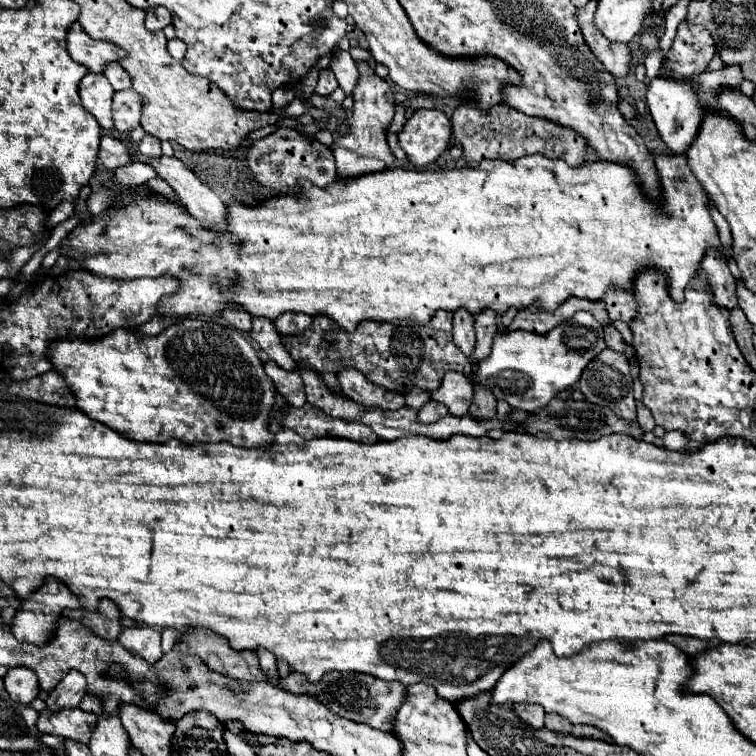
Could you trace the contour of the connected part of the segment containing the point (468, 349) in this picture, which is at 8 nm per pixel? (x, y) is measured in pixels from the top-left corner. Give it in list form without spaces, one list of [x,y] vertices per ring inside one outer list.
[[[458,309],[454,313],[454,343],[456,347],[466,355],[470,357],[472,351],[474,351],[474,345],[476,345],[476,335],[474,335],[474,317],[470,317],[468,311],[464,309]]]

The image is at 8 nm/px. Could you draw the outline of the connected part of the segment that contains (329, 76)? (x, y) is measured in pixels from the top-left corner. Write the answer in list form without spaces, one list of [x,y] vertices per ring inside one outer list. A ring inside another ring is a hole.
[[[324,69],[322,73],[320,73],[320,77],[318,77],[318,85],[316,85],[316,93],[318,95],[330,95],[334,89],[338,87],[338,81],[336,81],[336,77],[334,77],[334,73],[332,73],[332,69]]]

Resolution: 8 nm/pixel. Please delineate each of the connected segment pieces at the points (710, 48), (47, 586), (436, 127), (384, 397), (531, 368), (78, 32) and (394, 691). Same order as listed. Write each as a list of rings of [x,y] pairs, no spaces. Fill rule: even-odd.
[[[680,23],[676,39],[666,53],[666,61],[660,69],[664,77],[686,77],[702,73],[708,67],[708,61],[716,53],[716,43],[708,29],[700,25]]]
[[[46,579],[28,601],[22,601],[22,609],[14,617],[12,635],[16,635],[20,643],[46,645],[56,631],[56,621],[62,617],[62,611],[80,607],[78,597],[72,595],[64,583]]]
[[[418,109],[398,133],[398,143],[416,167],[434,163],[448,147],[452,135],[450,119],[438,109]]]
[[[346,369],[338,373],[338,381],[342,387],[342,393],[350,399],[354,399],[356,403],[364,405],[366,409],[374,409],[380,407],[384,411],[396,411],[400,407],[406,405],[404,395],[400,393],[392,393],[386,391],[380,385],[370,383],[368,379],[364,379],[364,375],[356,369]]]
[[[578,311],[566,323],[554,327],[546,335],[528,331],[506,331],[494,337],[492,353],[474,367],[474,379],[494,393],[496,399],[506,399],[512,409],[534,411],[544,407],[560,391],[574,387],[584,367],[606,349],[604,327],[592,313]]]
[[[74,23],[68,31],[68,53],[74,61],[80,61],[86,65],[92,73],[102,73],[106,63],[122,61],[126,57],[124,49],[108,43],[108,41],[96,41],[84,33],[80,23]]]
[[[292,671],[288,673],[288,677],[280,677],[278,687],[288,693],[296,693],[296,695],[304,693],[316,697],[318,701],[322,701],[322,705],[326,705],[332,713],[338,713],[340,717],[352,719],[356,723],[366,723],[374,729],[390,731],[390,733],[394,733],[392,717],[396,717],[396,709],[400,709],[400,705],[404,703],[404,693],[406,693],[404,683],[382,681],[378,677],[364,673],[326,673],[318,683],[308,683],[302,673]]]

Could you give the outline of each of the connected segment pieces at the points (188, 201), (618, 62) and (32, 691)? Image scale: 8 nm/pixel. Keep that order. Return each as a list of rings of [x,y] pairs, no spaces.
[[[130,149],[130,157],[134,161],[152,165],[158,177],[162,177],[176,191],[178,199],[186,205],[192,217],[214,227],[226,225],[226,205],[180,159],[164,157],[164,155],[156,159],[148,159],[138,149]]]
[[[588,1],[584,7],[578,9],[578,23],[582,29],[582,35],[592,49],[592,53],[604,63],[604,67],[614,75],[614,77],[626,77],[630,73],[630,61],[632,61],[632,51],[624,43],[612,43],[608,41],[600,29],[594,25],[594,11],[596,11],[596,1]]]
[[[26,667],[8,669],[4,677],[4,687],[8,695],[22,705],[30,705],[38,697],[38,691],[40,691],[36,673],[32,673],[32,669],[26,669]]]

